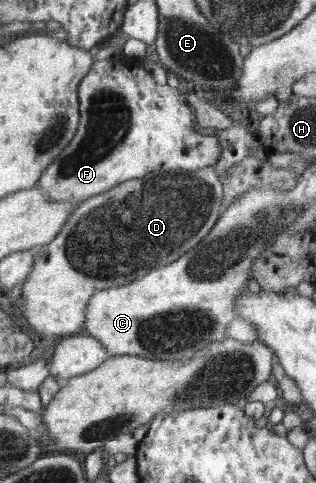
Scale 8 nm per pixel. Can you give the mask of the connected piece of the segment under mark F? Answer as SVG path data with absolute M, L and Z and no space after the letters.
M115 52L114 55L107 60L95 61L89 74L87 74L87 76L81 80L81 84L79 84L78 97L80 102L80 127L78 128L78 132L70 145L61 153L61 156L54 161L45 173L43 173L43 177L41 177L39 183L37 183L37 186L43 189L43 192L45 192L51 200L57 200L57 202L81 203L88 200L90 197L116 188L117 184L122 185L125 181L141 179L141 177L145 177L145 175L149 175L149 173L173 172L177 169L199 172L206 168L215 167L219 159L221 159L221 151L223 151L223 148L221 148L219 139L213 136L213 133L208 131L199 133L199 131L195 129L195 121L193 121L195 115L193 115L193 109L191 109L187 102L187 97L183 95L179 88L170 87L167 84L159 85L159 83L153 79L153 75L140 65L140 60L132 59L120 52Z

